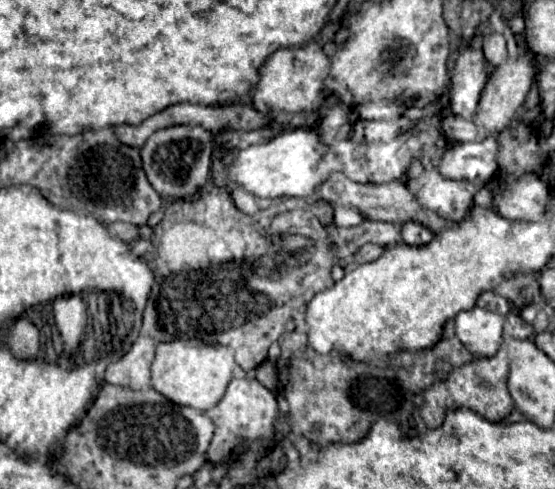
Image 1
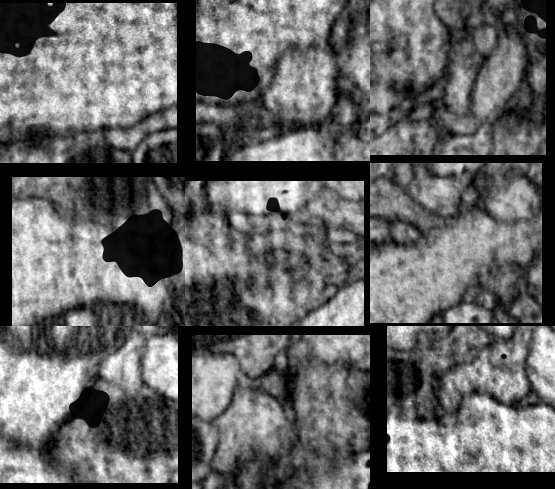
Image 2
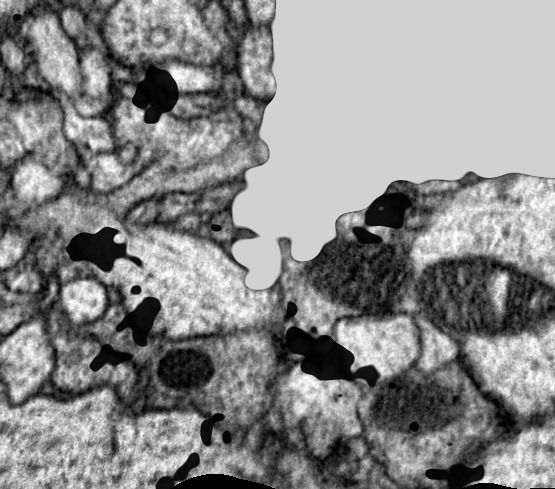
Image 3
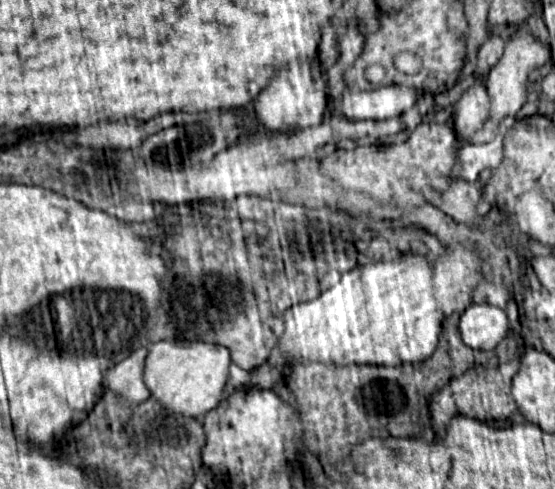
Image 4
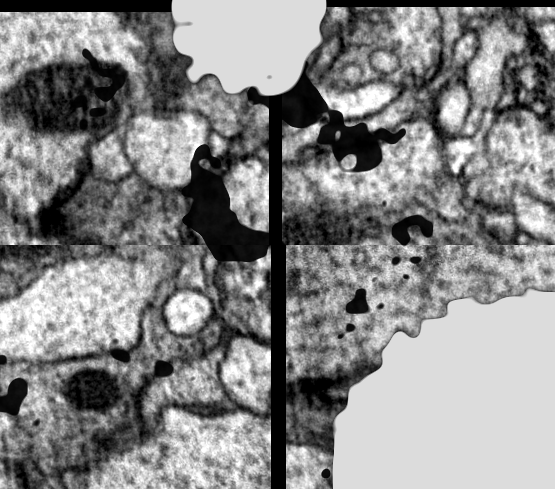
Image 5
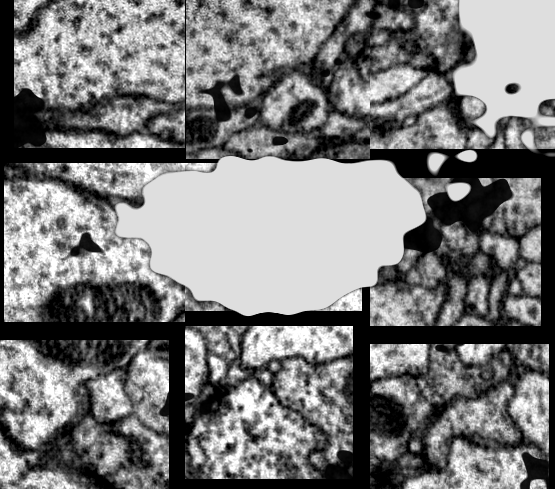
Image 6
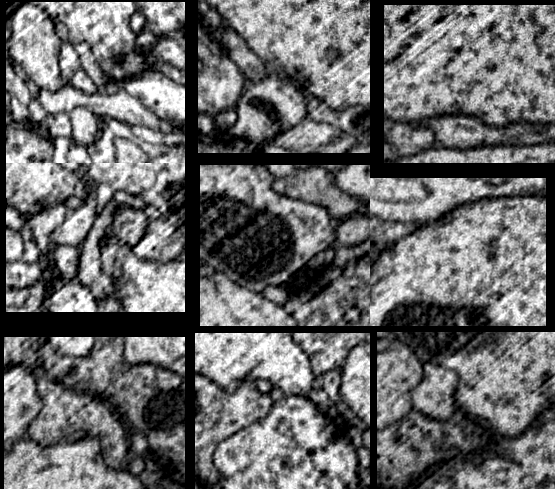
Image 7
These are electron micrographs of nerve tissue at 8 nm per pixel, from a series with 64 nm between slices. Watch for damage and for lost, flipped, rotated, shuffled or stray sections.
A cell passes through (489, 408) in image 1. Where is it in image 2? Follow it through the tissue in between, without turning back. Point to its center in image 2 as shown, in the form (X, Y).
(507, 383)

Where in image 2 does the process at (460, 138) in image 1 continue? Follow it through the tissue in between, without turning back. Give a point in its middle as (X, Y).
(465, 124)

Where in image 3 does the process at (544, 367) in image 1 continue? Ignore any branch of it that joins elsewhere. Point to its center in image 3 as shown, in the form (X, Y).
(23, 359)

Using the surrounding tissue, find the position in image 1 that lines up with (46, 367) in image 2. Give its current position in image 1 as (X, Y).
(53, 373)

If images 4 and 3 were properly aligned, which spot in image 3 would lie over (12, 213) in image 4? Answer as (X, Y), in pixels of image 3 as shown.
(553, 185)

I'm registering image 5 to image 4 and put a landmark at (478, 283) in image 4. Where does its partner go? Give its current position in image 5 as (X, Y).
(179, 270)

